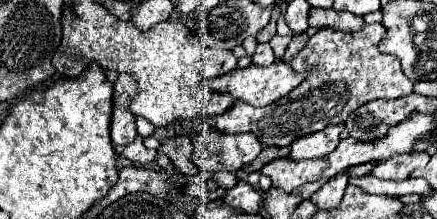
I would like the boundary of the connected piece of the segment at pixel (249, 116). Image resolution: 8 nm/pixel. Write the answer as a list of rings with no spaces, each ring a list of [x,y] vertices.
[[[381,23],[365,25],[353,35],[319,29],[291,61],[295,71],[309,71],[305,81],[293,89],[291,95],[265,107],[251,107],[249,103],[237,101],[225,115],[205,119],[205,123],[227,133],[253,133],[263,145],[291,145],[291,159],[295,161],[321,159],[339,143],[343,125],[337,123],[345,123],[357,107],[373,99],[397,99],[413,91],[413,81],[405,77],[397,57],[379,51],[383,37],[385,27]]]

